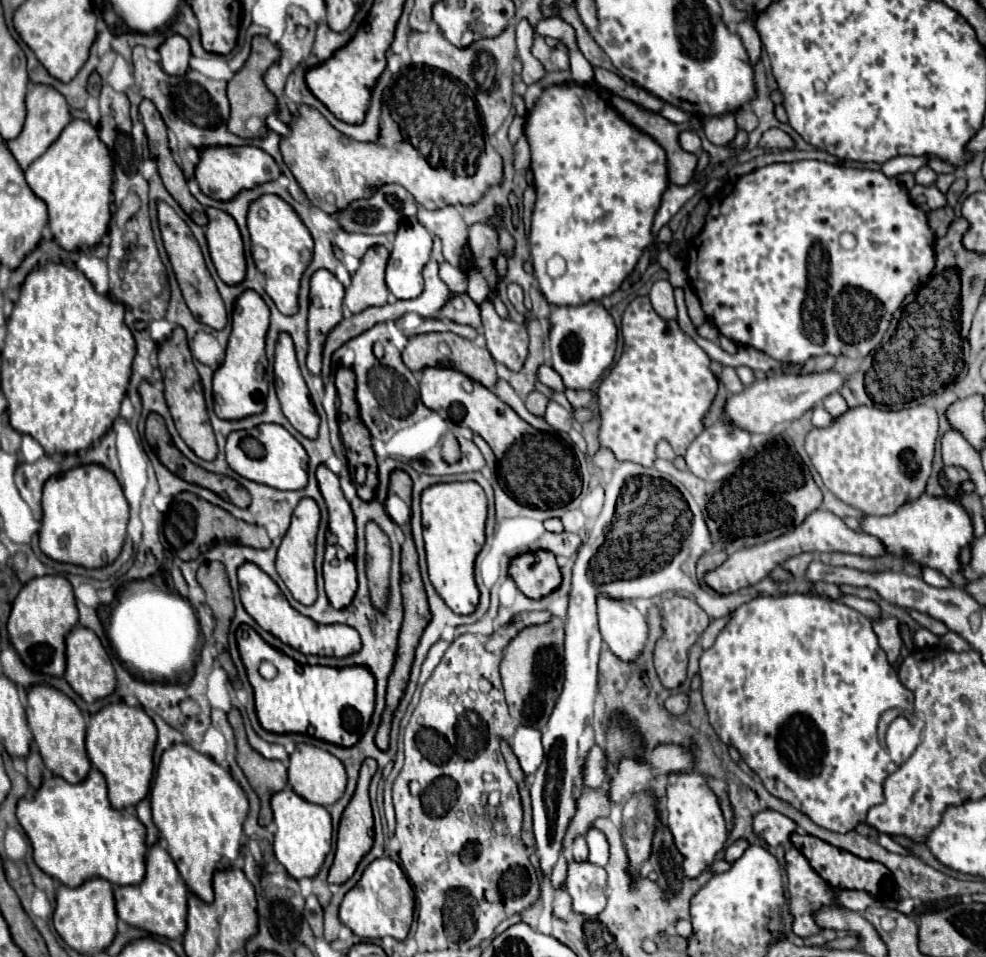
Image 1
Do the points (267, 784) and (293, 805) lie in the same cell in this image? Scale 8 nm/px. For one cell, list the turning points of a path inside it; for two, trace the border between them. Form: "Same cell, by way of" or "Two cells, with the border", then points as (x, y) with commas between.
Two cells, with the border (272, 824), (273, 809), (270, 805), (271, 798), (277, 792), (280, 792), (281, 790), (284, 790), (288, 787)

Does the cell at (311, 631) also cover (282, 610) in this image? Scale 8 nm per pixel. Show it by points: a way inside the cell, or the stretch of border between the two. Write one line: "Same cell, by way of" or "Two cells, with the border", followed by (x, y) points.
Same cell, by way of (297, 621)

